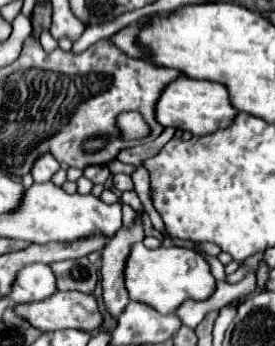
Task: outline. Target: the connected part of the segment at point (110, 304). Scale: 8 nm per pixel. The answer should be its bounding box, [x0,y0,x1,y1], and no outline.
[102,216,142,318]

